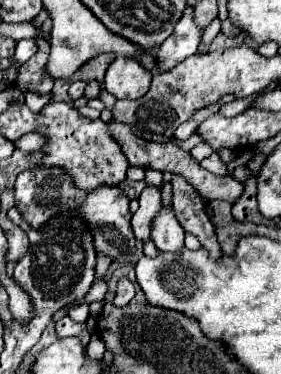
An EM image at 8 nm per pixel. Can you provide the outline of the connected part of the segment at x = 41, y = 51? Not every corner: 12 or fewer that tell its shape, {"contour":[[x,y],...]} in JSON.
{"contour":[[38,39],[16,83],[24,89],[52,91],[54,79],[44,73],[50,45]]}

